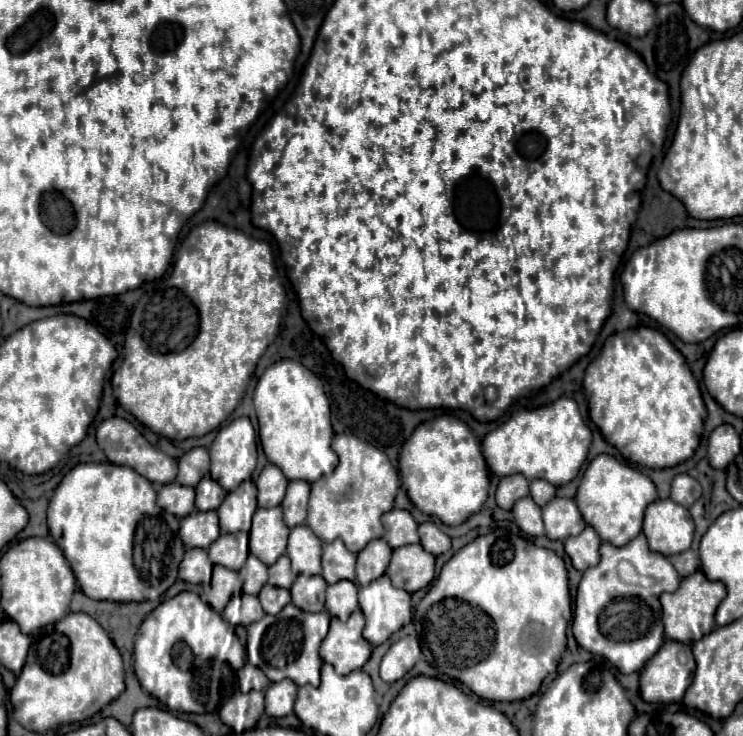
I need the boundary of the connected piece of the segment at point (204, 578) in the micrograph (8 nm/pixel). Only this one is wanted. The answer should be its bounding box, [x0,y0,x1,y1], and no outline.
[179,549,211,585]

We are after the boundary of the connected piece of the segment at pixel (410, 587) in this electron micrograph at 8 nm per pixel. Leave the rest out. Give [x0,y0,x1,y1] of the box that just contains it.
[387,545,435,593]

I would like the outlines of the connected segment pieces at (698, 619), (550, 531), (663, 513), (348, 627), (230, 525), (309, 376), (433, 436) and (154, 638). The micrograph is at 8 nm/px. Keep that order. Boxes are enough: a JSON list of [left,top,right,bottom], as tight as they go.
[[661,571,725,645],[543,497,585,539],[643,499,695,557],[319,611,371,673],[219,481,257,533],[253,359,339,483],[399,415,489,525],[133,591,245,714]]

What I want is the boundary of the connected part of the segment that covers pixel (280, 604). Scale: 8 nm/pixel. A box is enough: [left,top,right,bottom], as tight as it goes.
[257,585,291,615]

